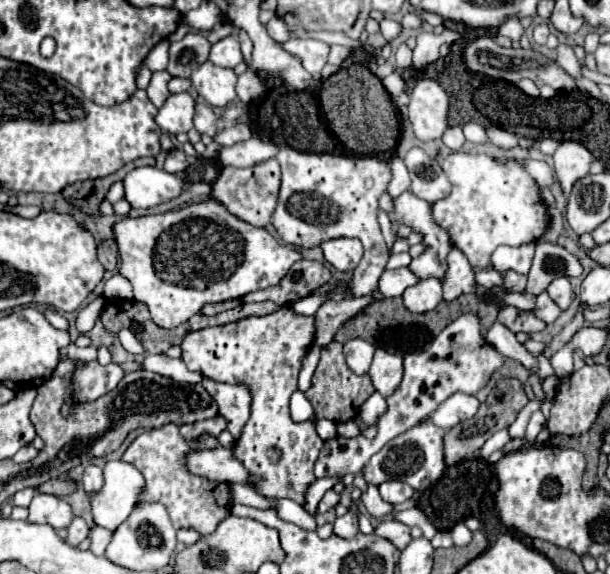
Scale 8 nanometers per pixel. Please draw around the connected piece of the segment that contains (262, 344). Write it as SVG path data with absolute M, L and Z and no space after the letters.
M291 304L281 306L277 312L267 316L249 316L233 324L203 328L197 332L189 332L181 344L183 362L189 370L199 372L211 380L221 383L243 384L251 392L251 418L241 434L241 440L235 446L235 456L249 468L253 482L259 492L269 498L291 498L303 504L303 494L307 486L315 480L313 464L323 446L323 440L315 432L315 424L291 424L289 416L289 398L297 390L297 376L303 366L303 358L307 356L313 336L315 336L315 316L299 316L293 312Z

